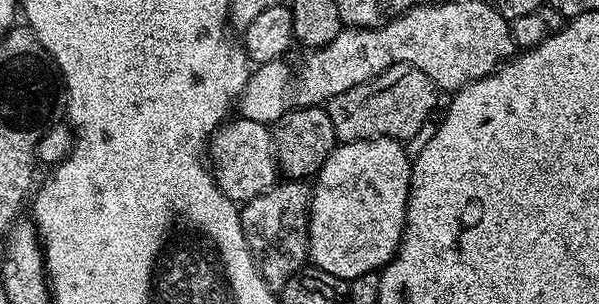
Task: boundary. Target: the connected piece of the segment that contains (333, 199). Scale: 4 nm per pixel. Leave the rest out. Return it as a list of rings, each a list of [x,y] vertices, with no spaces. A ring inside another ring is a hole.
[[[397,138],[335,145],[312,182],[309,261],[343,280],[387,266],[402,243],[406,227],[411,165],[412,158]]]

